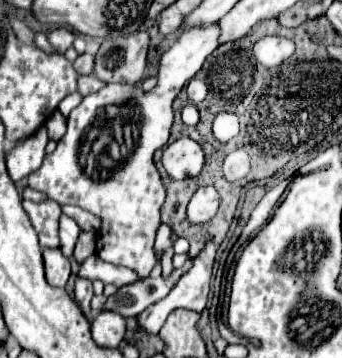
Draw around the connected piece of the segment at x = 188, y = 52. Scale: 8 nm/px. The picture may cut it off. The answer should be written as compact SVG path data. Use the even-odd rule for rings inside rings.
M213 24L183 34L159 60L157 86L149 92L131 90L129 96L125 96L137 106L127 100L125 104L121 104L121 100L117 102L117 86L105 86L99 92L85 96L81 104L69 114L67 134L57 142L55 152L51 156L45 156L41 168L29 176L31 188L45 192L61 206L73 204L101 216L103 226L97 234L97 254L105 262L137 270L141 278L149 276L149 272L157 264L153 242L155 232L161 224L159 208L165 200L165 188L153 164L153 154L169 140L169 132L173 126L173 100L177 98L181 88L201 70L207 56L219 46L217 30L219 24ZM105 106L117 106L121 110L121 126L117 130L117 136L111 138L105 138L103 134L109 122Z

